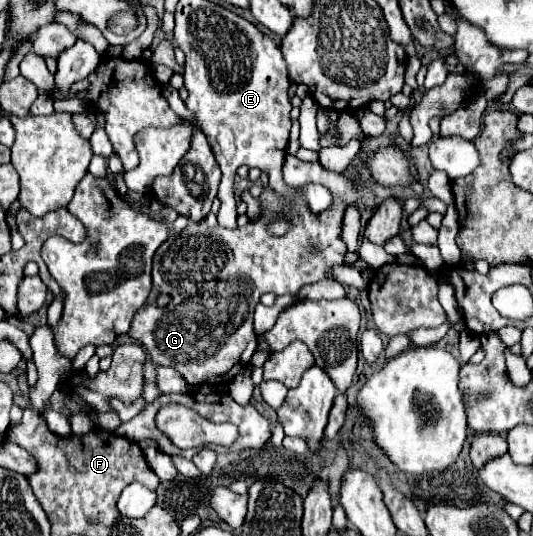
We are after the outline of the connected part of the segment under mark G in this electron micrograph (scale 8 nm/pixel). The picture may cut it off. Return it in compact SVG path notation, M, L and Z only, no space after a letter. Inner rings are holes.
M286 155L284 167L282 167L284 179L292 187L300 187L304 183L320 183L330 187L334 195L334 205L328 211L312 213L304 203L296 203L296 207L282 207L282 201L274 195L270 187L266 187L260 195L266 207L266 215L260 221L252 221L246 227L238 229L224 229L214 227L210 229L204 223L188 223L178 235L170 235L156 251L154 255L154 267L152 267L152 293L142 309L134 315L132 327L128 331L130 339L144 345L144 349L150 353L152 361L160 361L156 365L162 367L174 367L182 373L182 377L190 385L222 385L228 381L228 371L240 363L242 353L250 349L250 355L258 349L258 335L254 333L252 317L254 307L260 301L264 293L274 295L298 295L302 285L316 283L326 277L330 265L344 263L346 245L340 239L340 225L346 205L356 205L356 187L344 177L326 171L320 163L304 163L296 159L294 155ZM284 217L290 223L290 229L286 235L276 237L268 231L268 225L272 219ZM160 295L170 295L170 303L166 307L160 307L156 299Z

